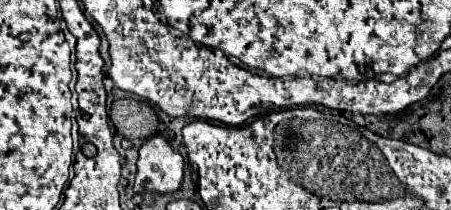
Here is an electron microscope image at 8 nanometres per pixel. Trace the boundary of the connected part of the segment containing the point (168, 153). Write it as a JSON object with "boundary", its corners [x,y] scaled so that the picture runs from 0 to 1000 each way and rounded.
{"boundary":[[[335,648],[308,714],[299,914],[388,924],[406,857],[406,743],[361,648]]]}

